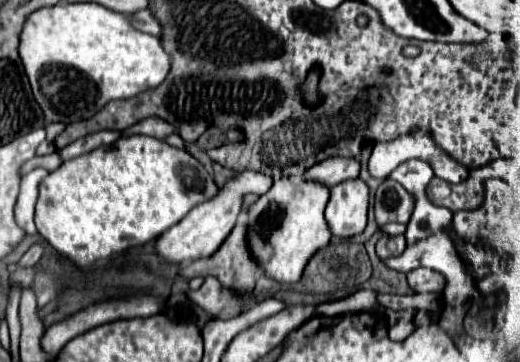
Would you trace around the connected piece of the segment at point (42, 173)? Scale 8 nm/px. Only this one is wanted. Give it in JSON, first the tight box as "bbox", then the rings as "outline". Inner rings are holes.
{"bbox":[16,168,48,236],"outline":[[[36,168],[36,170],[28,172],[22,178],[22,184],[20,184],[20,194],[18,194],[18,202],[16,202],[16,222],[30,236],[36,234],[34,206],[36,206],[36,200],[38,200],[38,186],[46,176],[48,176],[48,172],[44,168]]]}

